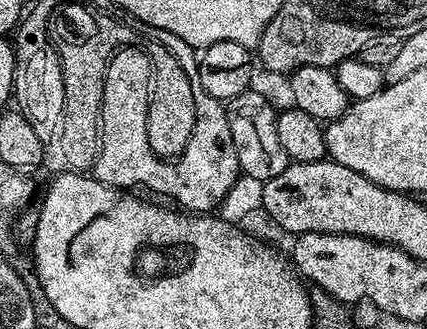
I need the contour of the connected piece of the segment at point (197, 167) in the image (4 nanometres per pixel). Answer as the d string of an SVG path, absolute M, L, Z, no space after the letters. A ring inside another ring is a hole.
M161 29L161 45L183 67L187 79L191 83L191 95L195 95L195 127L191 131L191 139L187 139L187 147L175 159L162 159L154 149L145 153L145 149L137 149L133 145L133 161L129 161L129 181L141 181L141 173L145 173L145 191L162 193L170 197L182 210L190 213L209 215L220 206L221 200L231 191L231 187L241 173L239 159L235 155L235 143L231 139L231 123L227 123L225 105L207 91L203 91L203 83L199 83L198 54L193 53L194 46L190 42L179 39L177 33Z

